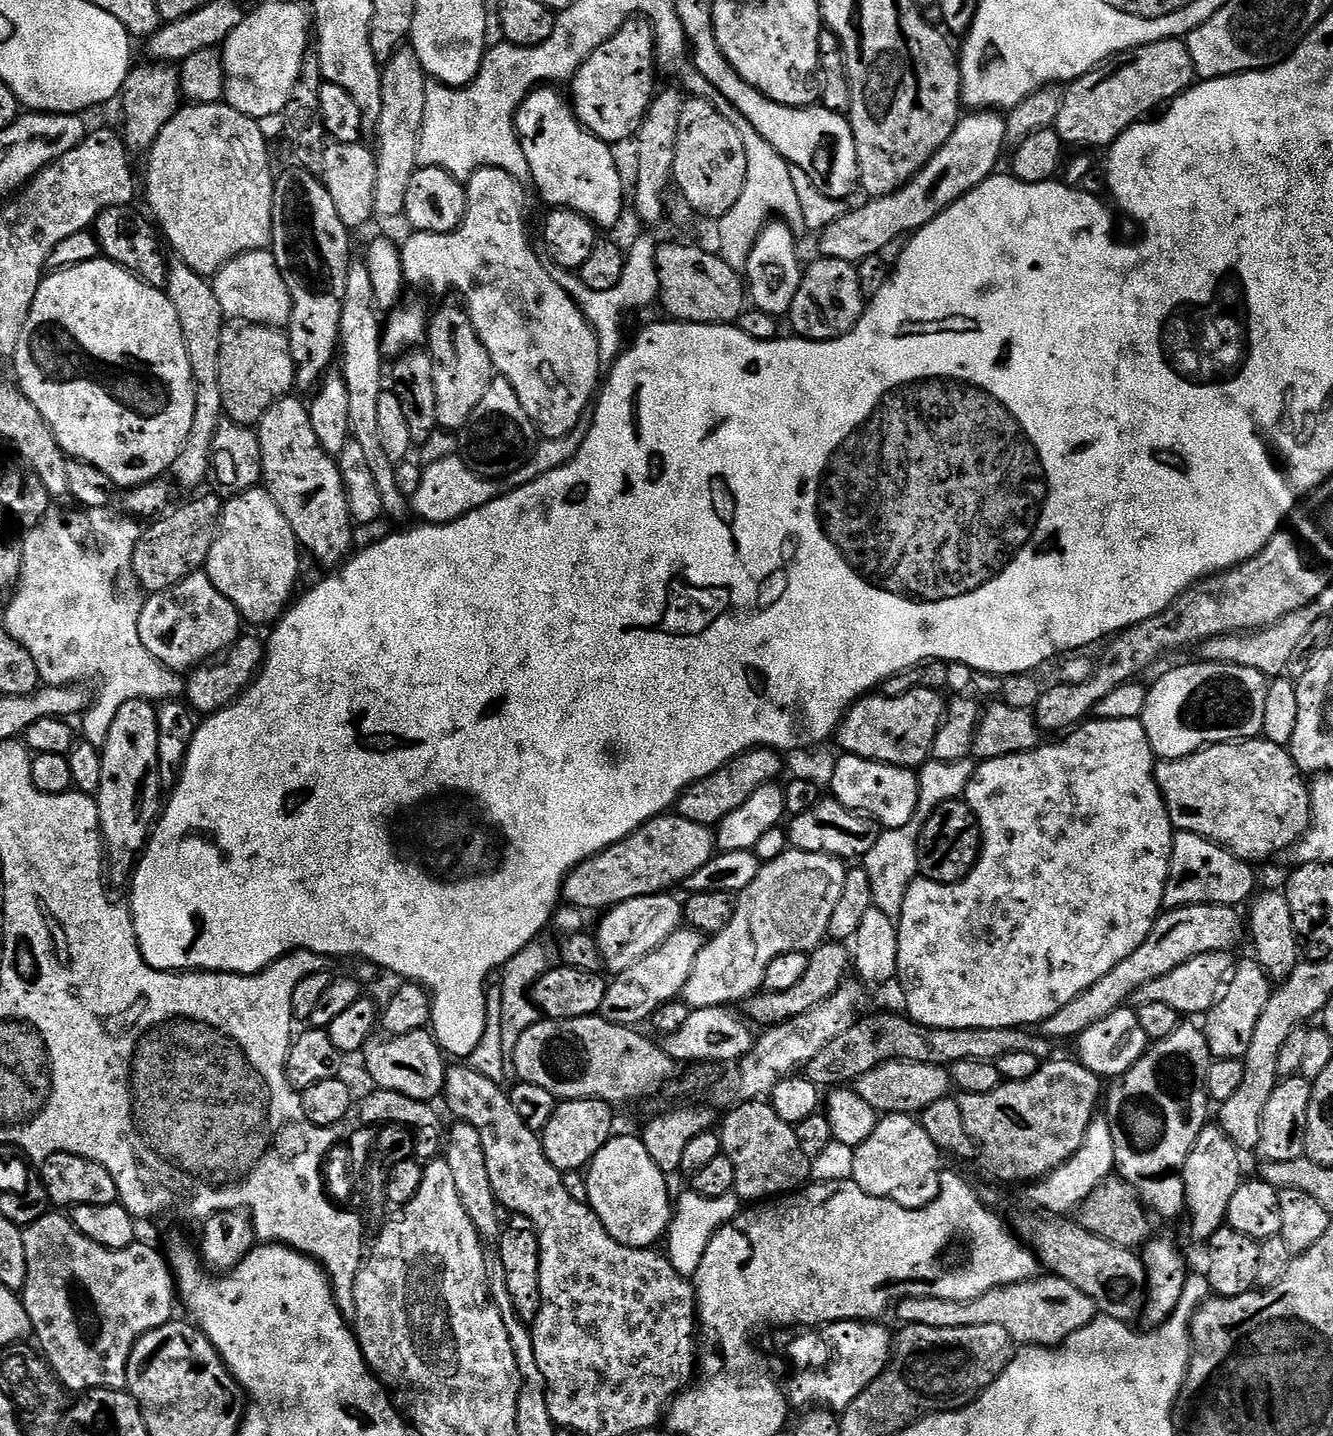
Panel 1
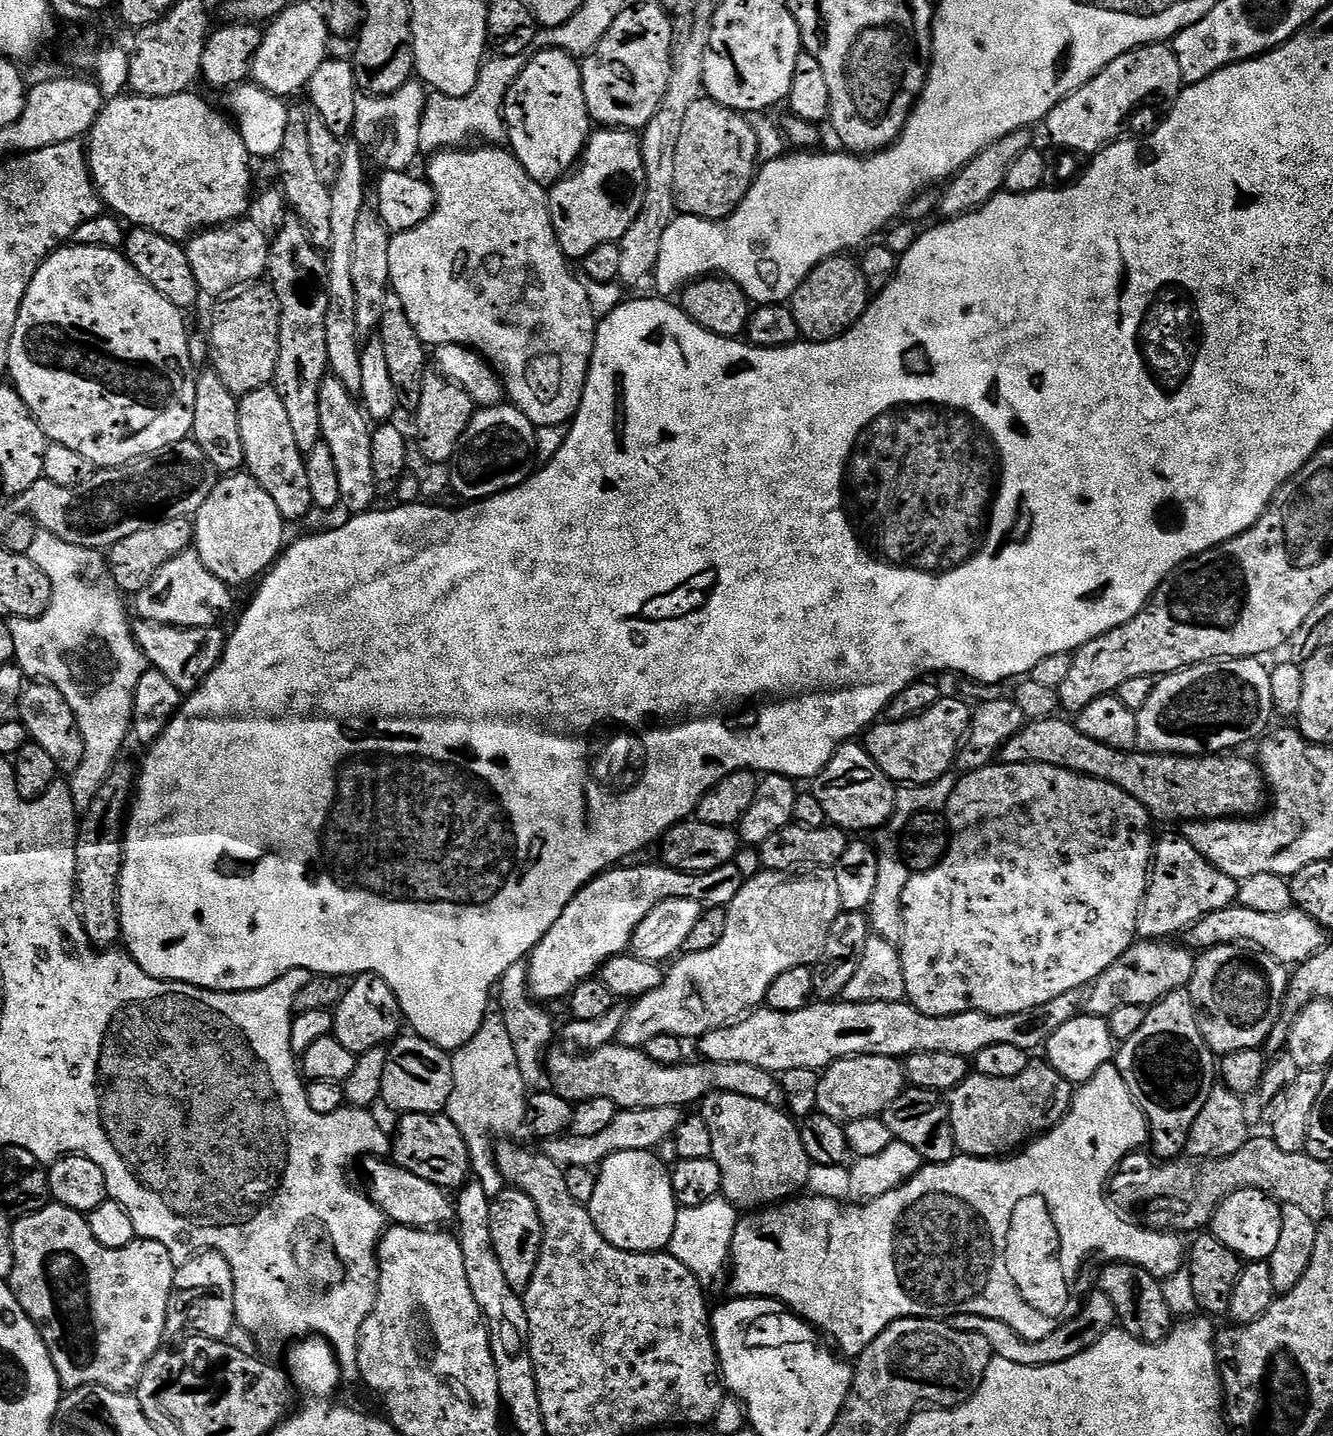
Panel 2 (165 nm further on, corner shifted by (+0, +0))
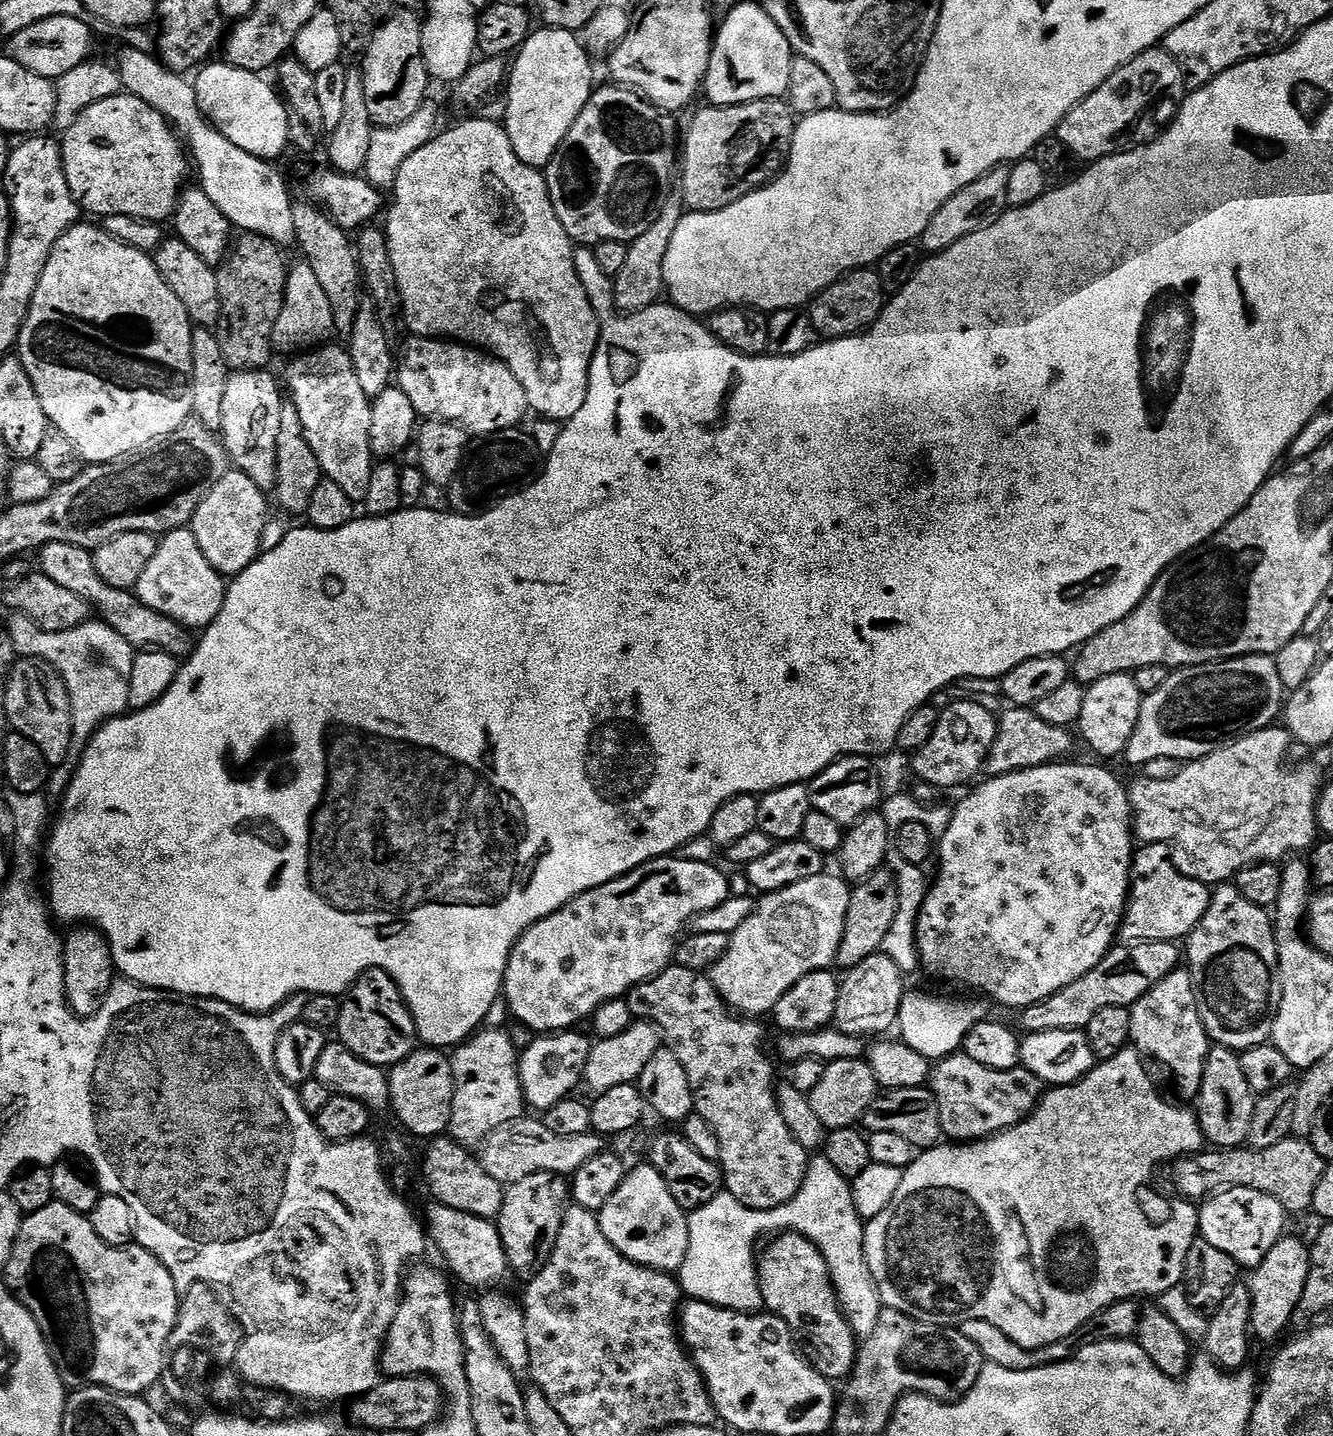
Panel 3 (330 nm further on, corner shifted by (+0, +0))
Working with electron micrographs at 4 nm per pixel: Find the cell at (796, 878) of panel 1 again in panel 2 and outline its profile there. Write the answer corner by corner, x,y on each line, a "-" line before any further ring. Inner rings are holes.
831,867
818,868
809,871
809,876
800,876
804,874
789,874
786,872
770,872
763,870
756,877
745,879
742,890
738,890
736,897
726,906
728,917
726,918
726,934
722,934
722,942
718,942
718,946
714,946
714,950
702,950
701,952
690,952
681,955
665,971
664,981
660,988
655,988
646,993
645,996
639,997
628,1008
628,1014
622,1024
618,1040
627,1048
643,1049
646,1042
650,1042
650,1038
658,1038
658,1034
670,1034
681,1038
699,1038
705,1036
710,1030
718,1030
724,1028
727,1024
733,1023
737,1018
743,1017
745,1014
761,1007
764,1004
766,994
770,990
770,982
774,982
774,978
778,978
778,974
786,974
786,970
794,970
795,968
806,968
814,966
820,960
820,956
824,952
824,947
828,941
830,930
834,926
834,918
838,918
838,914
842,910
838,902
838,882
836,881
836,873

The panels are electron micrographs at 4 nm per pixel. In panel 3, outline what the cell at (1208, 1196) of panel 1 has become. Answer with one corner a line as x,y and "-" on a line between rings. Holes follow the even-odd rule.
1209,1047
1202,1086
1194,1101
1196,1120
1200,1123
1200,1129
1205,1141
1216,1150
1221,1148
1239,1148
1247,1145
1248,1135
1250,1134
1250,1122
1254,1122
1254,1110
1256,1109
1257,1099
1257,1093
1252,1092
1246,1082
1246,1074
1242,1074
1239,1055
1230,1048

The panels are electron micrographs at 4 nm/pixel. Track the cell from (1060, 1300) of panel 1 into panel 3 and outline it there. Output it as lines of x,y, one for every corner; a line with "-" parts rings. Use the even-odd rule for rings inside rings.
1137,1301
1114,1302
1114,1306
1106,1306
1106,1310
1094,1314
1094,1318
1090,1318
1085,1324
1078,1326
1078,1330
1074,1330
1074,1334
1070,1334
1058,1342
1050,1342
1050,1346
1041,1348
1018,1346
1018,1342
1006,1338
1006,1334
1002,1334
1002,1330
998,1330
998,1326
994,1326
994,1322
971,1320
962,1322
958,1326
958,1330
962,1334
966,1334
969,1342
974,1342
974,1346
978,1346
978,1350
983,1354
987,1363
1002,1366
1002,1370
1034,1370
1035,1368
1045,1368
1047,1364
1061,1364
1071,1360
1081,1348
1094,1346
1098,1342
1133,1339
1136,1334
1136,1326
1140,1321
1139,1313

